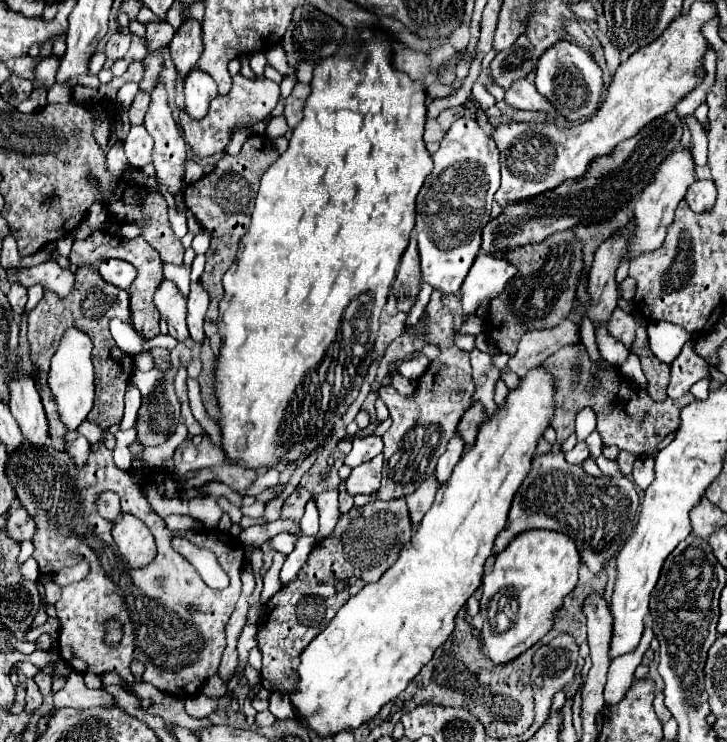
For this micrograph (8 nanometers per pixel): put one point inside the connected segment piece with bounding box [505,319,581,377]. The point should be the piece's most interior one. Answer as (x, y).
(535, 346)

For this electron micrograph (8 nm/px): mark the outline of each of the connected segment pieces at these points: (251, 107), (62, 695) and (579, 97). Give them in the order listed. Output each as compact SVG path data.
M235 75L231 91L227 95L217 95L217 99L213 99L205 119L201 119L201 121L189 119L189 115L185 115L185 109L179 109L183 137L185 137L187 145L193 149L193 155L211 157L215 153L225 151L223 147L227 147L233 129L237 129L237 127L247 129L247 127L263 121L273 111L277 101L279 101L279 85L277 83L273 83L269 79L249 81L243 75Z
M73 671L67 677L65 687L53 695L55 699L55 709L61 707L75 707L75 709L89 709L89 707L99 707L99 709L113 709L117 705L117 699L105 691L105 689L89 689L83 681L83 675Z
M559 41L555 47L545 51L545 55L539 59L535 73L537 73L535 77L537 91L545 95L555 107L555 111L565 119L573 123L581 123L593 117L593 113L597 113L597 107L601 105L603 91L605 91L603 71L583 47L569 41Z

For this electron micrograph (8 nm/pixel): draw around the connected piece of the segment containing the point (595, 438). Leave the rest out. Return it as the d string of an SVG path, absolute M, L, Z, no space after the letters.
M593 431L593 433L585 439L585 443L587 443L589 451L591 451L591 457L593 457L593 459L597 459L597 457L601 455L601 449L603 449L603 443L601 443L599 433L597 433L597 431Z

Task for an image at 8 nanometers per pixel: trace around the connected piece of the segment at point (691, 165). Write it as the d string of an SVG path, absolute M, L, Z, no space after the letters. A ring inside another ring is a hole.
M679 147L675 149L659 167L659 171L655 173L653 181L643 189L643 193L639 195L639 199L635 201L635 235L629 241L629 257L637 257L645 251L657 249L661 247L663 239L665 239L665 231L669 227L669 223L673 221L673 213L679 205L679 201L685 197L687 187L695 181L695 159L691 149L687 147Z

